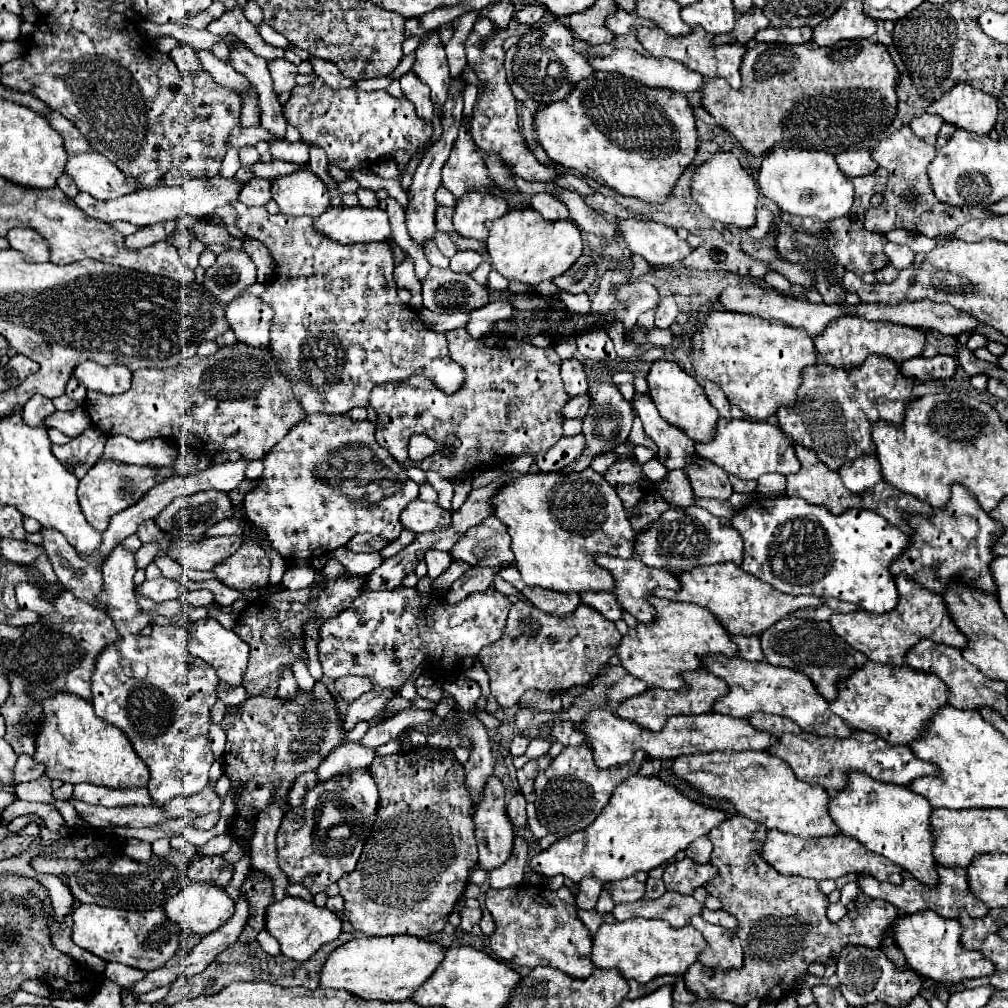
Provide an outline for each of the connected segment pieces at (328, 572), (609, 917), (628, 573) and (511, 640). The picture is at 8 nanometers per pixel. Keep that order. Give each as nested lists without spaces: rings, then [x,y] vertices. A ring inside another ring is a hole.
[[[332,557],[328,558],[322,572],[326,580],[336,580],[346,573],[344,567]]]
[[[591,908],[591,910],[577,910],[577,916],[583,920],[583,924],[589,928],[591,934],[595,934],[597,928],[599,928],[603,922],[615,922],[613,914],[605,914],[605,916],[601,916],[595,908]]]
[[[597,556],[595,562],[603,568],[607,568],[613,574],[613,578],[617,580],[617,586],[613,592],[617,594],[617,600],[625,608],[625,612],[633,614],[643,624],[651,624],[653,616],[657,614],[657,612],[653,612],[653,606],[647,602],[647,596],[651,596],[661,586],[671,588],[671,590],[677,590],[677,586],[679,586],[679,580],[673,572],[661,570],[661,568],[649,568],[649,566],[641,564],[641,560],[637,560],[637,558],[621,560],[621,558],[613,558],[613,556]]]
[[[529,602],[511,606],[507,628],[497,644],[479,652],[479,660],[489,674],[491,694],[501,708],[511,708],[527,690],[561,692],[573,684],[591,682],[599,666],[617,656],[621,634],[613,622],[605,620],[595,608],[581,604],[573,614],[559,618],[545,614]]]

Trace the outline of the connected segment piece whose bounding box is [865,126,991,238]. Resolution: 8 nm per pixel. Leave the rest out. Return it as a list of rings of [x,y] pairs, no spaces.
[[[901,126],[895,134],[881,140],[877,148],[873,148],[871,156],[873,160],[879,162],[879,166],[883,166],[889,172],[889,182],[887,182],[887,190],[883,192],[885,196],[883,204],[877,208],[869,208],[869,212],[865,214],[867,230],[889,232],[895,228],[903,228],[903,230],[925,234],[927,238],[937,238],[937,236],[955,232],[961,224],[965,224],[971,218],[991,216],[991,212],[981,206],[953,208],[951,204],[941,204],[941,200],[933,196],[931,184],[927,178],[927,164],[931,164],[931,160],[935,158],[935,148],[925,144],[921,138],[917,138],[909,126]]]

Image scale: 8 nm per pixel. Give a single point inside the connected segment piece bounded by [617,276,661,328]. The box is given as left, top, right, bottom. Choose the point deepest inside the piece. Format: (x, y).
(641, 294)

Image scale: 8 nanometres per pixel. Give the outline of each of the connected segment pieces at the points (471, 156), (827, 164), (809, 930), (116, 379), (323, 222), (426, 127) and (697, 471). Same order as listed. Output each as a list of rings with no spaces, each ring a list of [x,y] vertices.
[[[463,120],[461,130],[459,130],[459,136],[457,136],[457,140],[453,142],[449,160],[445,162],[445,168],[443,168],[443,186],[451,190],[451,194],[455,196],[455,200],[461,200],[461,196],[465,196],[465,194],[469,194],[469,192],[481,192],[481,194],[505,198],[507,204],[509,204],[509,208],[525,208],[525,206],[529,206],[529,200],[531,200],[529,194],[509,192],[509,190],[503,190],[501,186],[497,186],[497,182],[493,180],[491,172],[487,170],[487,164],[485,164],[485,160],[483,160],[483,156],[481,156],[481,150],[477,148],[477,144],[475,144],[473,138],[471,138],[469,122],[467,122],[467,120]]]
[[[775,146],[761,162],[757,184],[761,192],[779,204],[783,212],[813,216],[823,222],[831,218],[841,218],[849,212],[853,204],[853,184],[839,170],[835,156],[823,150],[803,150]]]
[[[741,814],[727,818],[709,832],[713,844],[711,864],[717,868],[717,876],[705,884],[705,890],[717,896],[723,910],[737,918],[739,926],[735,934],[741,940],[745,960],[739,970],[731,972],[709,972],[709,966],[701,962],[691,964],[685,974],[685,984],[701,998],[709,994],[709,998],[739,1006],[745,1006],[753,998],[781,1000],[785,994],[793,994],[793,986],[809,972],[811,964],[837,960],[847,946],[877,948],[899,914],[899,910],[885,900],[865,900],[857,902],[839,922],[831,922],[825,916],[827,896],[821,894],[817,880],[781,876],[763,860],[761,844],[765,844],[765,836],[765,824],[757,824]]]
[[[81,362],[73,376],[87,388],[103,394],[123,394],[131,386],[131,372],[117,366],[101,366],[97,362]]]
[[[339,206],[329,208],[315,220],[315,228],[341,244],[385,242],[389,234],[389,216],[383,208]]]
[[[321,78],[307,86],[295,86],[291,98],[283,106],[289,124],[297,126],[303,142],[317,144],[327,152],[331,164],[343,170],[369,168],[383,156],[405,148],[411,154],[423,146],[431,134],[431,124],[417,118],[413,104],[407,98],[393,98],[385,90],[365,92],[359,88],[333,90]]]
[[[697,458],[691,466],[683,468],[691,480],[691,488],[699,498],[715,498],[715,500],[729,500],[733,494],[729,474],[711,464],[709,460]]]

